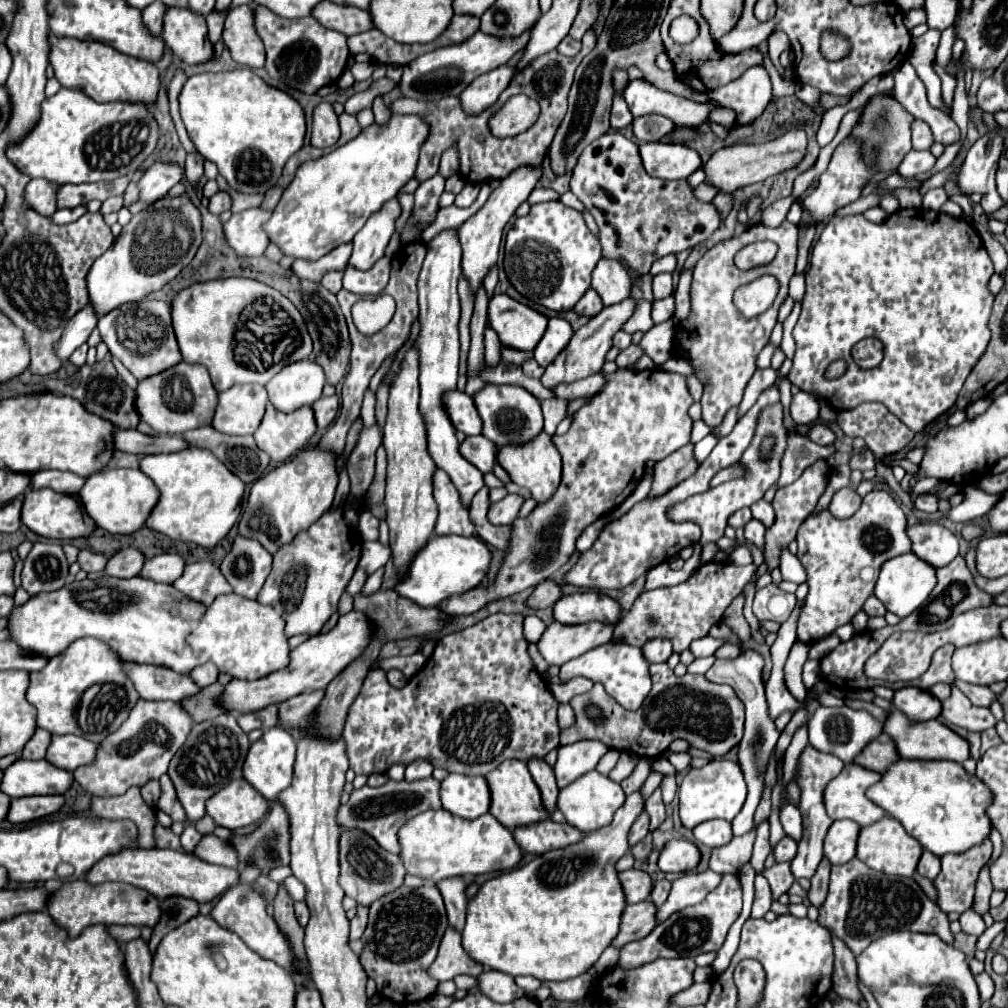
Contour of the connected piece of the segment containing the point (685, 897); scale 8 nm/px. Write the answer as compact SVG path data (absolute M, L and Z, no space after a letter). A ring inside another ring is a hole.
M707 869L703 873L681 875L677 881L673 881L667 901L657 909L657 913L655 913L657 923L665 921L673 913L677 913L689 905L697 905L699 901L703 901L705 895L721 883L721 877L723 877L721 873L715 873L711 869Z

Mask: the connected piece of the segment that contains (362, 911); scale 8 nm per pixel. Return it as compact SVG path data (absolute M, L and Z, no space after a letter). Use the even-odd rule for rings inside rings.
M357 905L357 915L350 920L349 941L358 940L363 935L365 927L367 927L367 907L365 905Z

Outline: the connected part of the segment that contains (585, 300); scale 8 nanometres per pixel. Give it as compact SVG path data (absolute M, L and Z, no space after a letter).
M587 289L585 291L585 295L577 301L577 305L573 307L579 315L597 315L601 309L603 309L603 303L601 303L601 297L599 297L599 293L595 291L595 289Z

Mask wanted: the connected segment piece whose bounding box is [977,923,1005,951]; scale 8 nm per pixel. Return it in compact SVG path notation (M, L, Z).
M993 923L993 927L989 927L989 929L977 939L977 949L979 949L979 951L987 951L989 945L991 945L991 941L993 941L993 937L999 935L999 933L1003 931L1003 927L1005 927L1005 923Z

